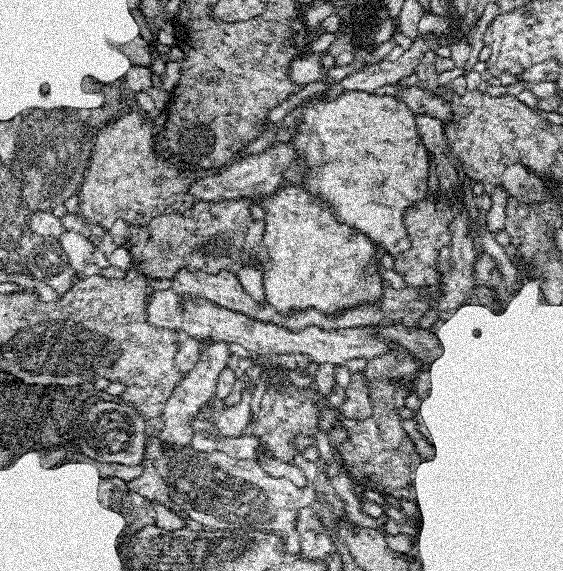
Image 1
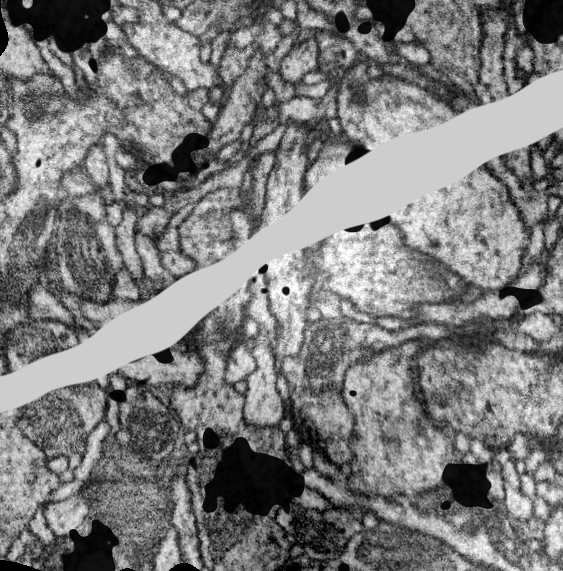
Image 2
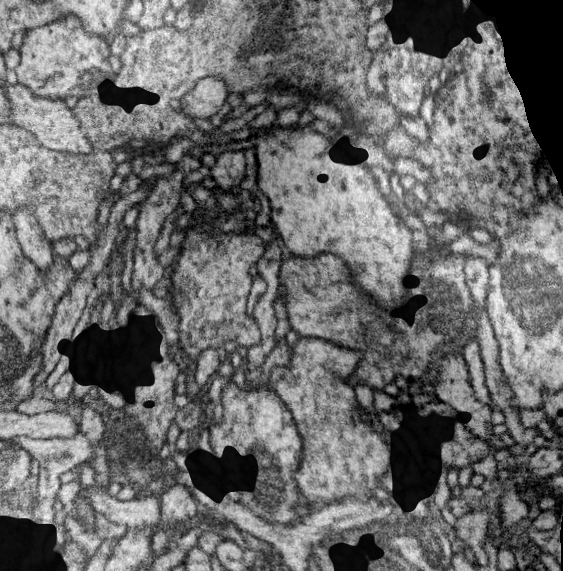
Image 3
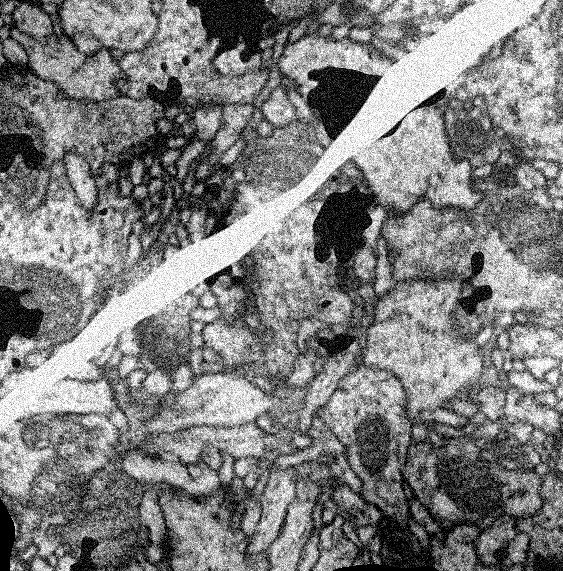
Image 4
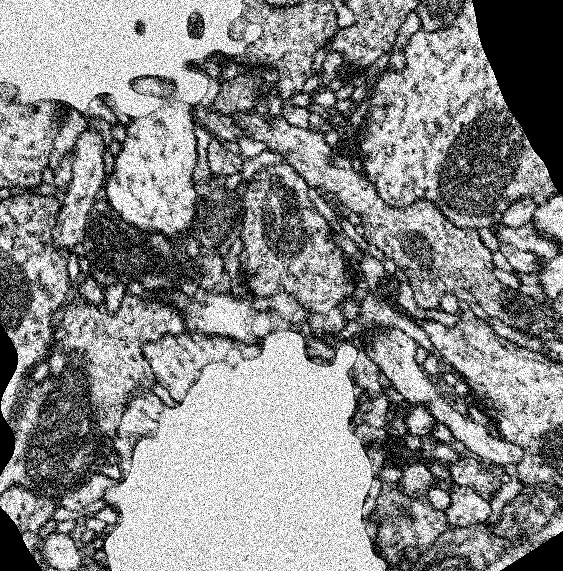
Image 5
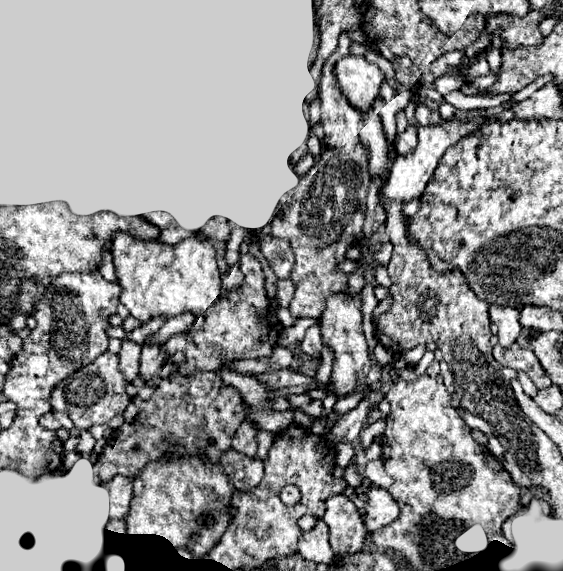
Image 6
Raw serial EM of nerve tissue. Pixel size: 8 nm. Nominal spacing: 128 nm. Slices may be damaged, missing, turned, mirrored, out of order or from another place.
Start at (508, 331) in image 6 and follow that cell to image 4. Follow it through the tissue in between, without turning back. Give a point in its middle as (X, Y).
(35, 467)

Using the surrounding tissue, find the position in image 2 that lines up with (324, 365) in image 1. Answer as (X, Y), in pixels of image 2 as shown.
(232, 185)

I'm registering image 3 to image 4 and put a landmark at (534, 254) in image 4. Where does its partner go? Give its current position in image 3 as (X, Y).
(459, 334)

